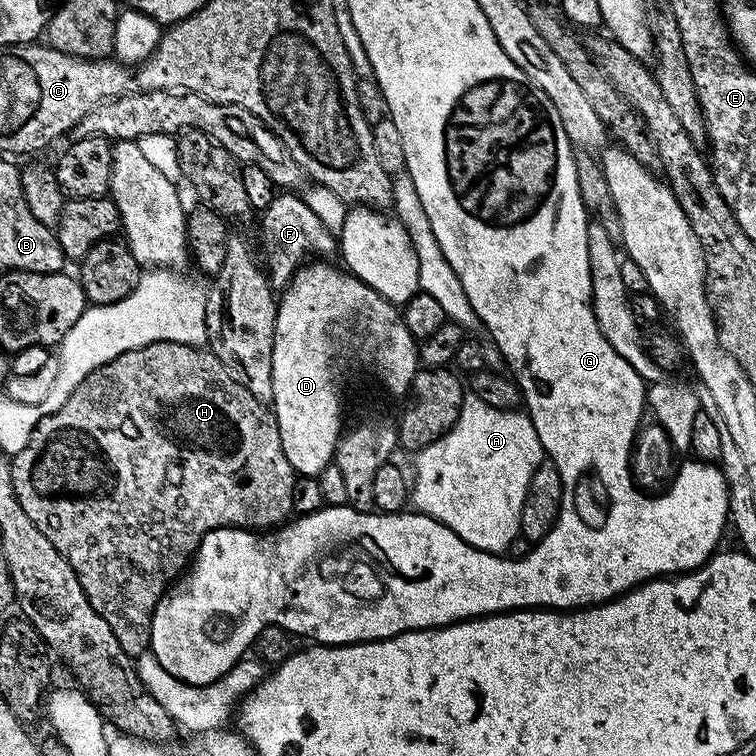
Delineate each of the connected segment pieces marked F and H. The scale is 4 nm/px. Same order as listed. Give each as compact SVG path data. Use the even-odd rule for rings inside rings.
M273 195L270 206L263 209L261 216L264 216L260 220L260 244L264 247L262 264L273 289L280 290L289 285L297 269L309 258L328 258L331 252L333 255L337 251L337 237L332 236L299 195Z
M163 340L118 354L118 358L90 373L69 394L59 410L42 417L36 424L34 434L30 434L30 442L26 442L26 446L15 454L17 456L13 455L10 460L12 485L18 502L22 502L22 510L26 510L26 518L30 518L30 522L34 522L34 526L38 526L38 530L42 530L42 534L54 542L62 558L70 562L78 582L82 582L82 590L90 606L94 606L94 610L98 610L98 614L110 622L110 630L114 630L118 646L122 646L122 650L133 658L151 649L154 610L177 577L189 567L206 534L219 528L272 530L293 515L292 495L297 475L286 459L286 450L282 450L282 434L278 434L275 412L265 401L254 398L244 384L238 383L207 347L195 348L189 344Z

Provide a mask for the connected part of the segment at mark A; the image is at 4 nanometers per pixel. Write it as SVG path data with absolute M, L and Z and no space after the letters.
M471 394L465 395L464 405L462 406L462 414L458 414L458 422L448 433L442 438L438 438L438 442L434 442L430 446L426 446L422 451L415 453L416 460L416 476L410 480L410 500L414 505L415 511L425 512L430 518L434 518L438 522L442 522L446 526L450 526L450 530L454 530L454 534L458 534L458 538L462 538L470 546L474 546L483 552L495 552L504 554L512 547L512 543L520 536L520 515L522 514L522 502L526 502L526 490L530 486L530 478L534 478L534 470L538 470L540 461L545 459L546 453L542 442L538 438L538 430L534 430L534 422L527 414L520 410L509 410L503 412L497 408L486 406L486 402L482 402L482 398Z

